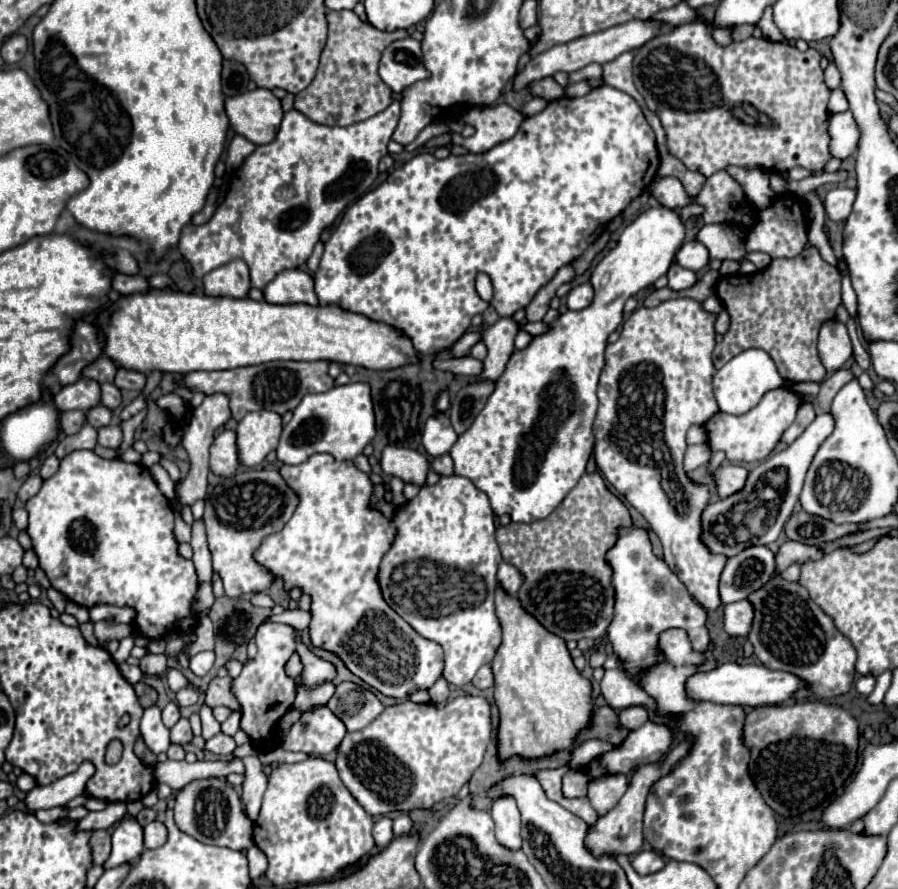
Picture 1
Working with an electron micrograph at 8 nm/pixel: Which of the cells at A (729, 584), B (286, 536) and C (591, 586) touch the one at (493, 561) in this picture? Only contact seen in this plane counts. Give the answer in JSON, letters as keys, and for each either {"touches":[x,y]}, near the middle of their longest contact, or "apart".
{"A":"apart","B":{"touches":[395,610]},"C":{"touches":[498,544]}}

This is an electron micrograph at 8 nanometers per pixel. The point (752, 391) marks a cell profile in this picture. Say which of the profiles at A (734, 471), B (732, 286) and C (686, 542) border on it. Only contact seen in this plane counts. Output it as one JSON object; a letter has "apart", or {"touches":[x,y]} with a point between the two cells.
{"A":"apart","B":{"touches":[757,348]},"C":{"touches":[713,391]}}

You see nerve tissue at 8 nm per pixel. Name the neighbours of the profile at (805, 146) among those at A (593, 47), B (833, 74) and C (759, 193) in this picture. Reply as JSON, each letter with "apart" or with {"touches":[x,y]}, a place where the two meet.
{"A":{"touches":[651,39]},"B":{"touches":[825,83]},"C":{"touches":[749,168]}}

